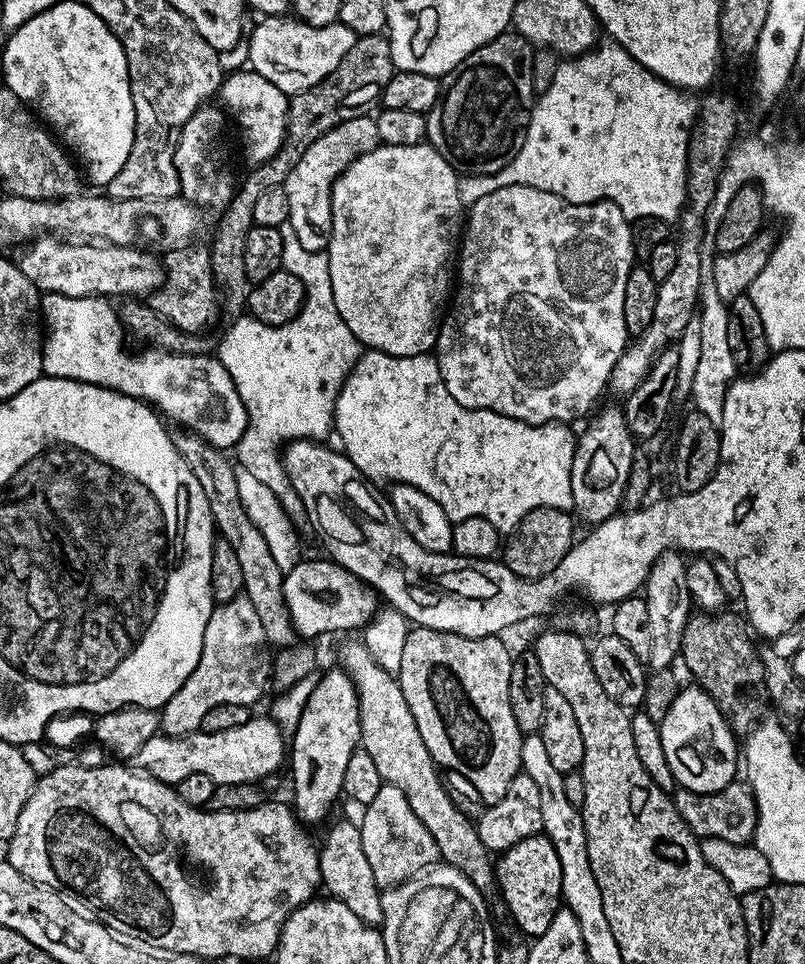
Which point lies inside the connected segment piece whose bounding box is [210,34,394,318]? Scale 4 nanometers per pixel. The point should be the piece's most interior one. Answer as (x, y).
(361, 77)

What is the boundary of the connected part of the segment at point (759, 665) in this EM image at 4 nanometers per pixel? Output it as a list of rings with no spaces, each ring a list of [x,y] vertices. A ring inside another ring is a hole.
[[[728,611],[689,616],[682,634],[680,656],[689,674],[696,679],[693,681],[714,698],[720,713],[732,725],[732,731],[744,738],[765,719],[764,711],[770,708],[770,701],[764,685],[764,661],[761,653],[756,653],[757,641],[745,617]]]

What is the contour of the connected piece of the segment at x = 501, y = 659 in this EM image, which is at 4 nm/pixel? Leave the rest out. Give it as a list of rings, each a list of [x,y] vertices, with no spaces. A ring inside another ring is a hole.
[[[416,626],[405,640],[398,675],[406,706],[410,706],[414,722],[418,722],[418,734],[422,734],[432,760],[441,769],[462,774],[477,790],[484,806],[506,798],[510,782],[522,772],[522,733],[518,722],[514,722],[514,710],[510,710],[510,670],[514,656],[502,641],[500,636],[470,638]]]

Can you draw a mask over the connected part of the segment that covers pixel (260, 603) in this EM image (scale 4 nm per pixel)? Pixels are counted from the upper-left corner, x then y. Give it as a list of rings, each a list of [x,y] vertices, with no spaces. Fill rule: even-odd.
[[[176,430],[171,433],[171,437],[178,454],[182,454],[186,466],[190,466],[194,473],[194,478],[198,478],[202,494],[206,494],[215,531],[223,540],[230,542],[230,550],[234,550],[234,555],[238,557],[244,583],[243,595],[248,596],[254,610],[258,610],[258,619],[262,621],[262,630],[266,630],[268,644],[276,650],[292,647],[297,643],[298,635],[283,597],[285,573],[278,562],[274,562],[270,546],[266,546],[266,538],[262,538],[258,526],[250,522],[250,514],[246,514],[246,506],[242,506],[242,498],[238,498],[237,465],[229,457],[228,461],[221,449],[192,432]]]

